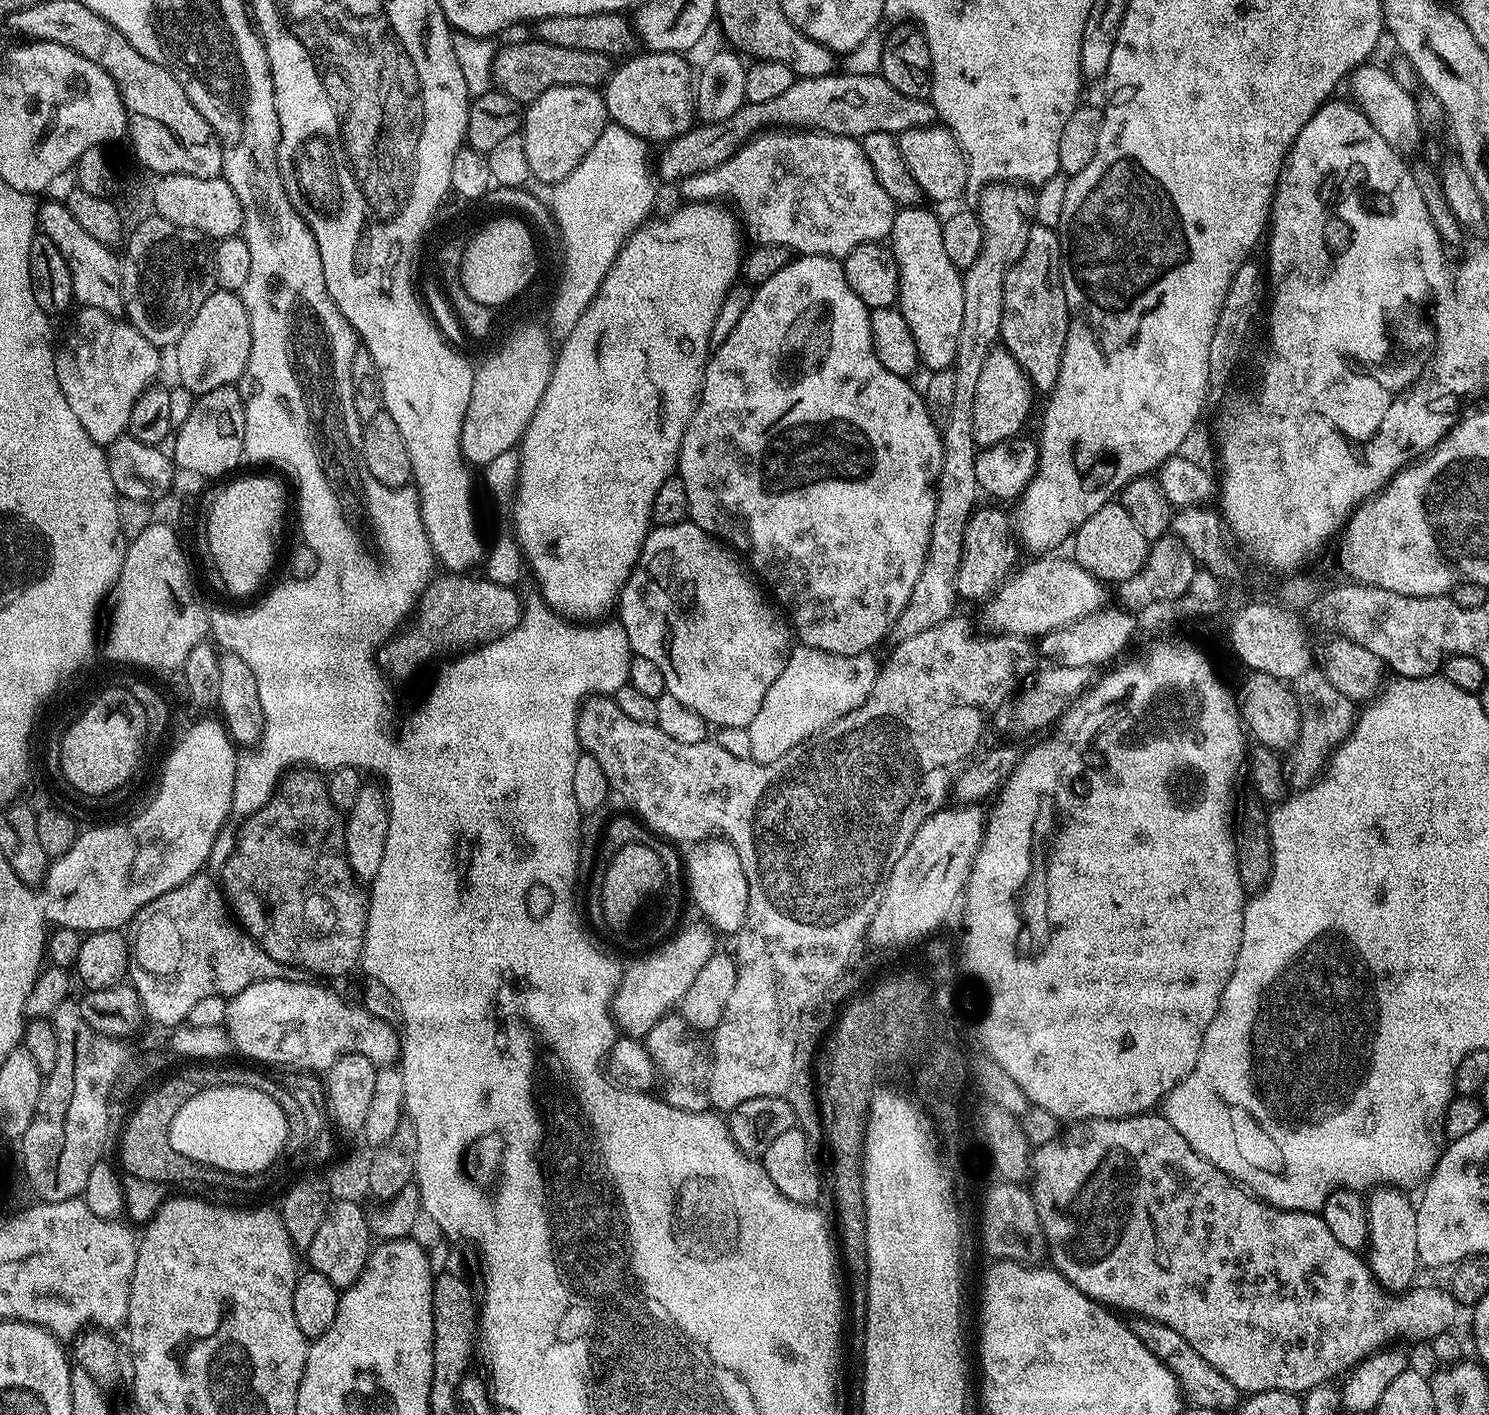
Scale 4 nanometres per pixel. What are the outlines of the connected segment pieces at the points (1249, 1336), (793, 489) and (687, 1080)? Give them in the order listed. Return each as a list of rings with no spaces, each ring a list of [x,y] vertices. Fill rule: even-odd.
[[[1141,1114],[1126,1116],[1123,1120],[1086,1120],[1071,1125],[1069,1132],[1061,1131],[1053,1140],[1045,1144],[1035,1145],[1030,1156],[1030,1191],[1032,1201],[1038,1214],[1040,1229],[1044,1235],[1046,1256],[1049,1256],[1051,1267],[1061,1272],[1065,1278],[1082,1294],[1099,1304],[1115,1310],[1117,1313],[1133,1312],[1136,1318],[1162,1322],[1162,1326],[1170,1326],[1214,1370],[1226,1374],[1230,1382],[1241,1394],[1265,1392],[1266,1390],[1286,1390],[1303,1394],[1310,1388],[1319,1388],[1332,1382],[1332,1379],[1343,1377],[1352,1371],[1357,1364],[1374,1353],[1387,1349],[1395,1340],[1424,1340],[1430,1342],[1438,1334],[1449,1331],[1456,1320],[1458,1305],[1451,1291],[1440,1288],[1412,1288],[1409,1292],[1387,1292],[1385,1285],[1376,1279],[1368,1267],[1363,1255],[1346,1250],[1334,1234],[1330,1234],[1330,1226],[1326,1226],[1323,1215],[1315,1212],[1291,1212],[1285,1208],[1276,1208],[1266,1204],[1252,1195],[1249,1189],[1239,1185],[1218,1166],[1214,1166],[1202,1154],[1198,1154],[1170,1126],[1170,1122],[1162,1114]]]
[[[800,254],[782,266],[774,278],[766,278],[766,282],[753,291],[750,306],[746,306],[742,318],[738,318],[738,326],[730,330],[726,342],[715,345],[708,357],[700,400],[696,403],[696,413],[686,426],[678,461],[678,475],[682,486],[686,486],[688,520],[724,542],[731,538],[732,524],[736,524],[739,551],[748,552],[747,563],[756,567],[755,575],[772,587],[773,597],[776,595],[784,604],[792,603],[790,624],[795,639],[811,648],[847,656],[872,652],[875,644],[891,633],[906,602],[910,602],[914,582],[918,582],[918,574],[922,574],[922,566],[928,557],[930,530],[934,526],[936,480],[942,470],[944,449],[941,429],[930,418],[923,395],[917,389],[915,392],[905,377],[890,374],[890,370],[878,362],[870,334],[869,311],[862,298],[850,290],[844,265],[835,256]]]
[[[669,1014],[661,1018],[654,1030],[650,1030],[642,1037],[644,1049],[652,1060],[655,1075],[664,1079],[664,1103],[674,1106],[678,1110],[687,1112],[706,1112],[710,1105],[708,1094],[705,1090],[706,1072],[700,1069],[700,1056],[690,1041],[684,1040],[680,1031],[685,1031],[685,1024],[679,1015]]]

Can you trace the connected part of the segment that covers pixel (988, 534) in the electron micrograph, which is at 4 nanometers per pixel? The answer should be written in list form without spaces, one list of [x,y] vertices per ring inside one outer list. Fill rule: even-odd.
[[[977,507],[968,519],[964,535],[964,553],[960,569],[956,575],[956,591],[968,600],[980,600],[991,597],[997,587],[1004,583],[1013,571],[1012,563],[1016,560],[1014,534],[1010,529],[1010,520],[996,508]]]

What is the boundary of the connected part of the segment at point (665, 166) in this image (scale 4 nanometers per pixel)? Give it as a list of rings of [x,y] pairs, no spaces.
[[[833,74],[813,80],[798,78],[779,98],[757,104],[743,103],[736,113],[721,121],[701,123],[667,141],[656,160],[664,180],[679,182],[688,176],[716,168],[739,151],[749,140],[765,130],[811,130],[835,136],[862,138],[875,132],[899,134],[908,128],[924,128],[937,119],[936,109],[928,100],[898,94],[890,82],[877,74]]]

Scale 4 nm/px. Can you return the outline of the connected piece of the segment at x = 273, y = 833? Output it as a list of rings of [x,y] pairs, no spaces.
[[[300,766],[295,770],[289,771],[276,784],[272,795],[269,796],[264,805],[258,811],[251,813],[245,820],[248,821],[241,826],[240,833],[234,836],[235,844],[228,856],[228,861],[218,872],[218,880],[222,885],[225,901],[236,923],[247,932],[248,937],[258,947],[266,950],[266,954],[270,954],[270,958],[274,958],[274,962],[289,964],[291,968],[298,968],[304,974],[313,972],[316,975],[313,977],[316,978],[324,978],[320,976],[346,975],[355,964],[357,967],[361,963],[364,955],[364,931],[368,925],[369,893],[365,889],[364,892],[360,889],[363,888],[361,881],[357,880],[355,873],[352,872],[352,867],[346,854],[346,846],[344,845],[345,817],[342,815],[341,809],[336,808],[334,802],[328,796],[328,786],[325,777],[319,771],[313,770],[308,766]]]

